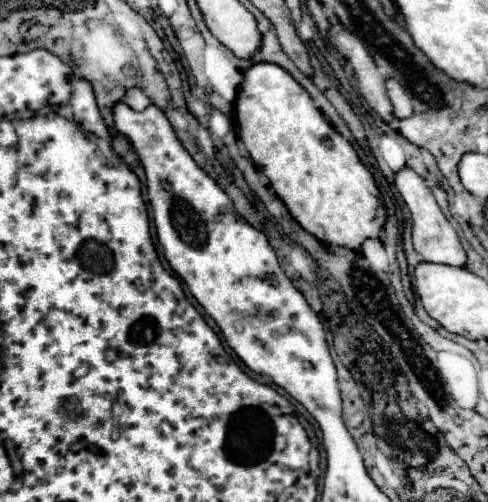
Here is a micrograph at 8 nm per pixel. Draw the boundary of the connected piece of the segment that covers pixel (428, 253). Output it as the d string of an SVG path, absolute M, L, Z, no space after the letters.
M403 167L401 171L395 173L395 187L399 189L411 219L413 219L413 247L415 251L425 259L425 261L433 261L433 263L447 263L447 265L465 265L465 251L461 247L461 241L455 233L455 229L451 227L451 223L445 219L445 215L441 213L439 205L435 203L431 189L423 183L423 179L409 167Z

